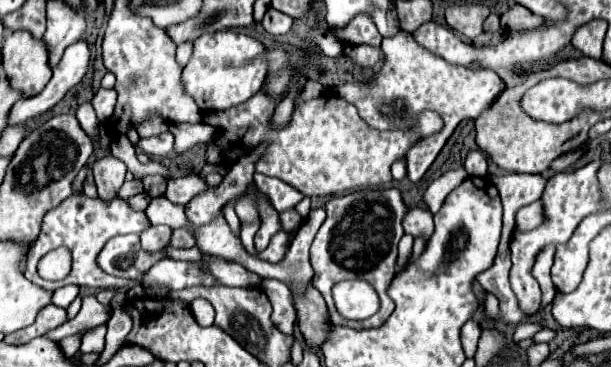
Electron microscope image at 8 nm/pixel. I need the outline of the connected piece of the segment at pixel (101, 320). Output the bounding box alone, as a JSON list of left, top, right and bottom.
[46,294,112,342]

